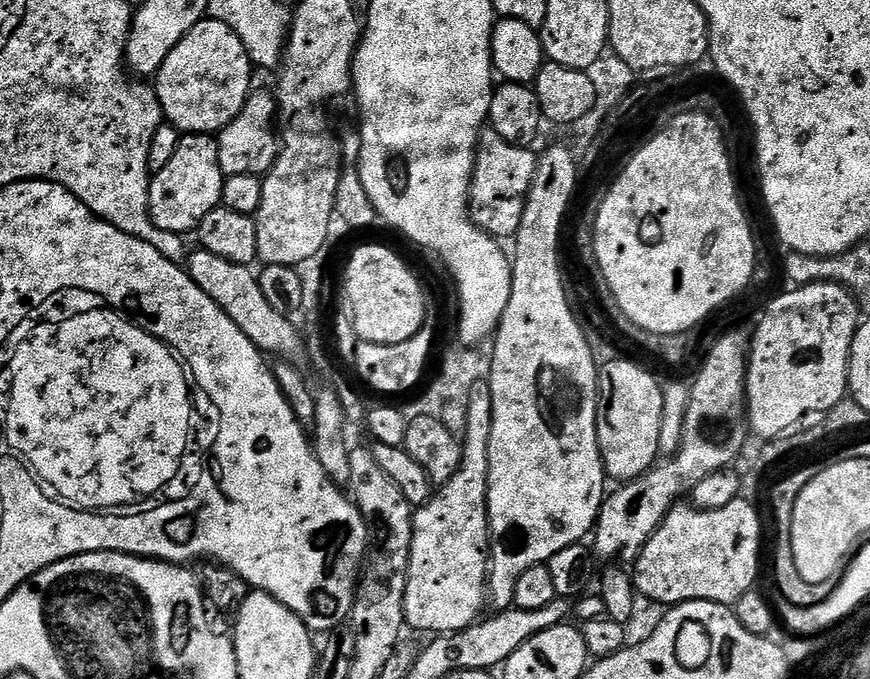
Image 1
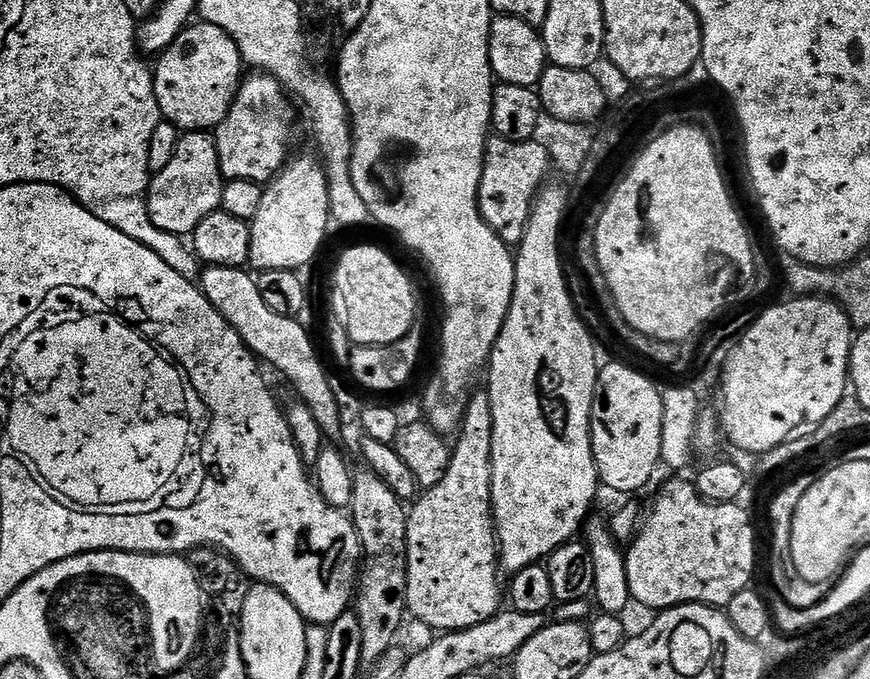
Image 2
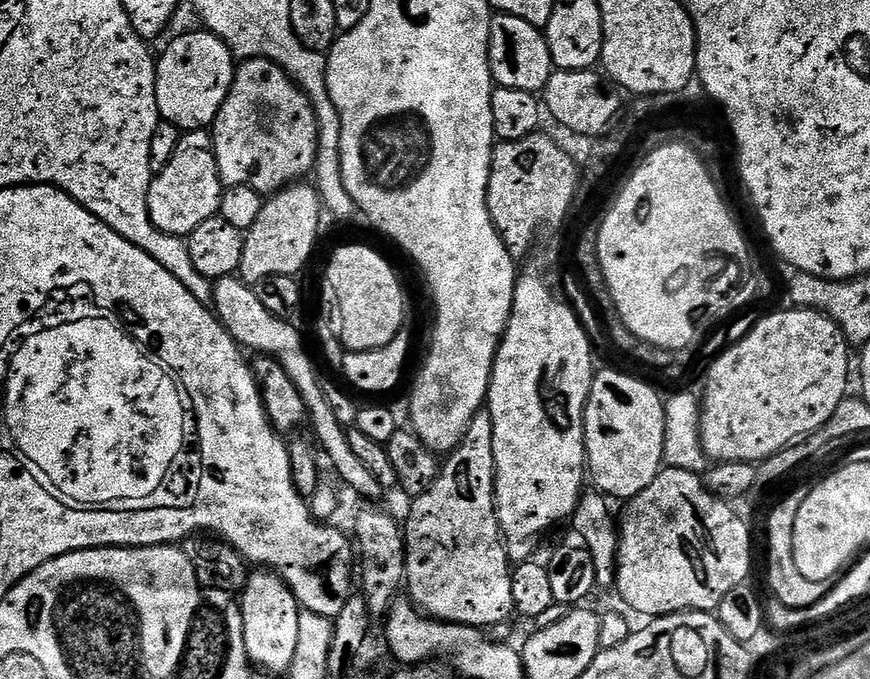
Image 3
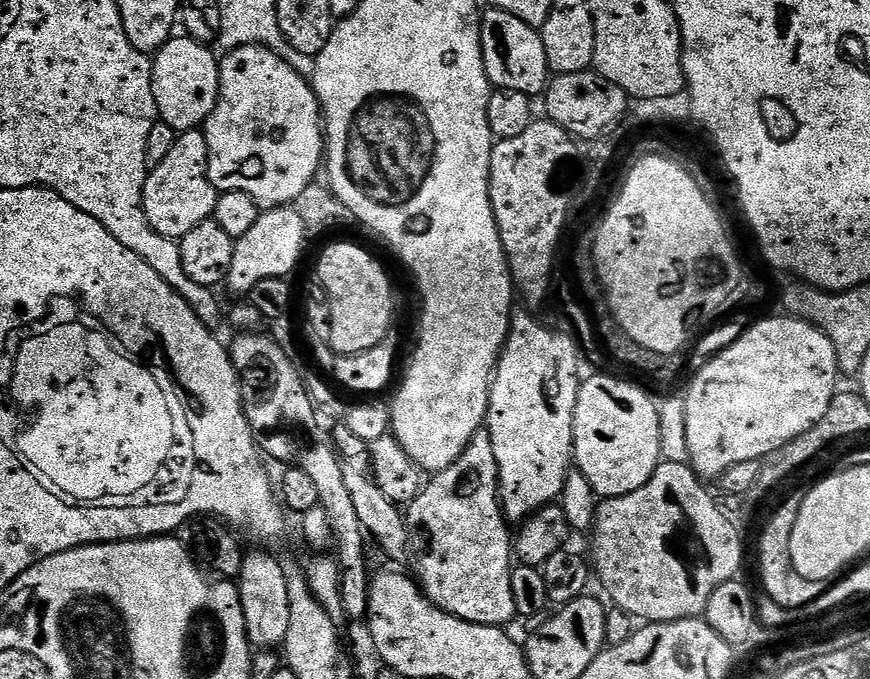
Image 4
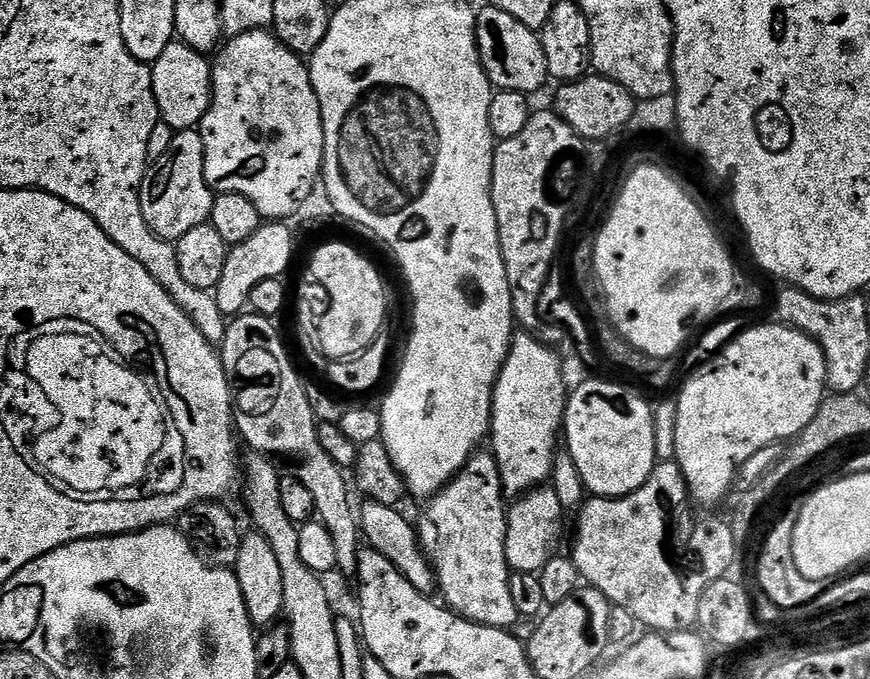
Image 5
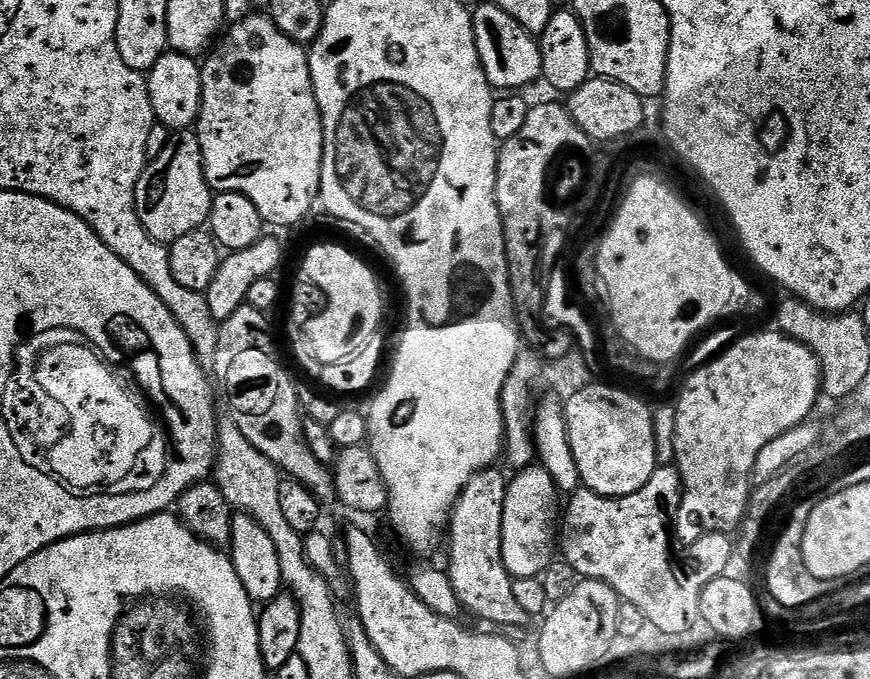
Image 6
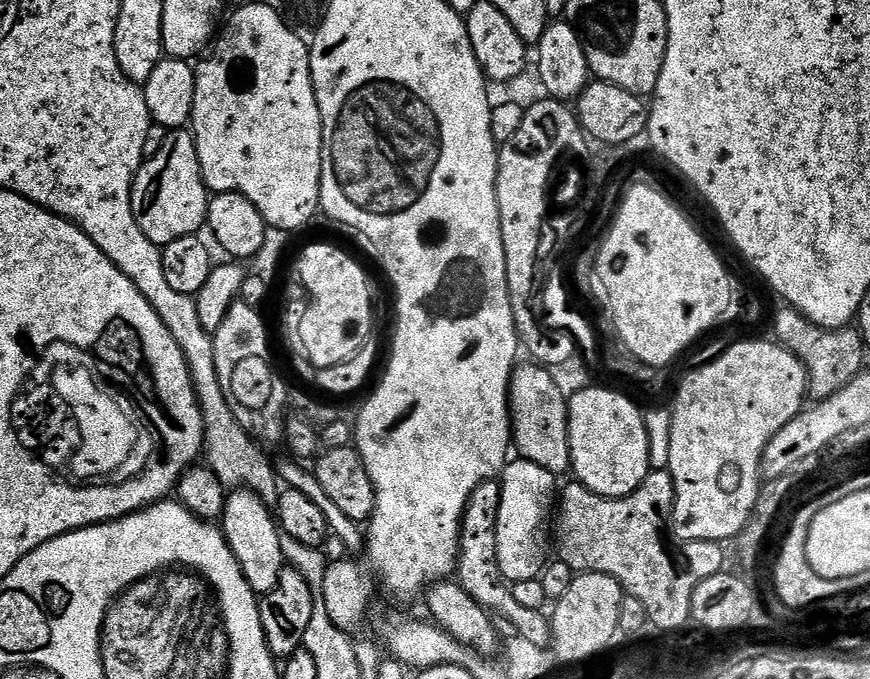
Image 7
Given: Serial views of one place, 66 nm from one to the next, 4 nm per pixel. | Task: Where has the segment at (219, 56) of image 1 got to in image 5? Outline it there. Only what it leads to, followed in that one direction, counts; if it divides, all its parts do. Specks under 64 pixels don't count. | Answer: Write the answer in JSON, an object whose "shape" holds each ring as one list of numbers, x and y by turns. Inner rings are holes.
{"shape":[[173,42,162,50,161,56,150,67,161,121,176,132,195,129,212,105,212,65,209,57,190,46]]}

